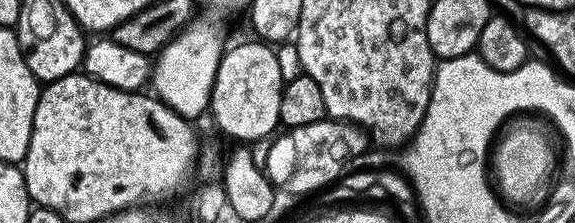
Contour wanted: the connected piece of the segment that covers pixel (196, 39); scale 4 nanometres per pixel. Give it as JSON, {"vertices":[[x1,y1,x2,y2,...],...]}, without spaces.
{"vertices":[[193,16,192,20,155,54,150,89,179,117,197,119,209,112,218,63,224,58,224,25,216,17]]}

